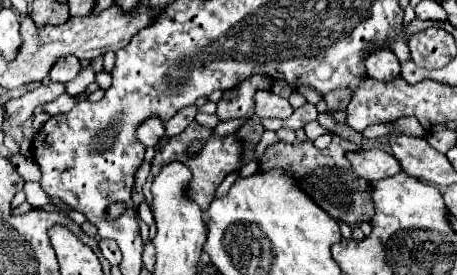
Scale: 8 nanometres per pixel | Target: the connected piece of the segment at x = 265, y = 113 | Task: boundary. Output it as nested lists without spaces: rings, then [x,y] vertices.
[[[263,90],[263,92],[255,94],[255,110],[257,110],[255,114],[261,120],[263,118],[281,118],[281,120],[285,120],[293,114],[291,104],[285,98],[273,94],[271,90]]]

